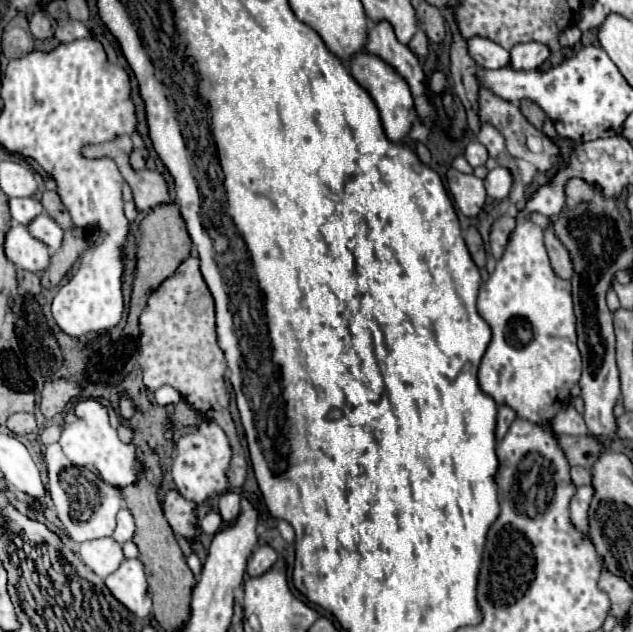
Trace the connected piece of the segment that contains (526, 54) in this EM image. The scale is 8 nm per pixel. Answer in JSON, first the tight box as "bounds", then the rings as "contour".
{"bounds":[511,42,551,70],"contour":[[[541,42],[517,44],[511,48],[511,68],[515,68],[515,70],[539,68],[549,58],[549,54],[551,54],[551,50]]]}

